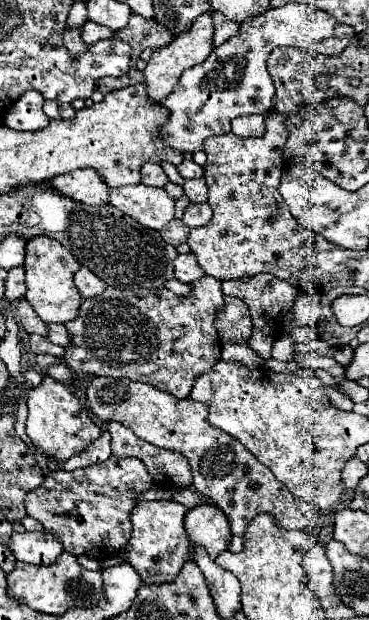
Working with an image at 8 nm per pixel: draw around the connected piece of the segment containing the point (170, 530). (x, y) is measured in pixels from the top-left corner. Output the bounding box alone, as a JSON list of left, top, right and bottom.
[126,501,188,585]

